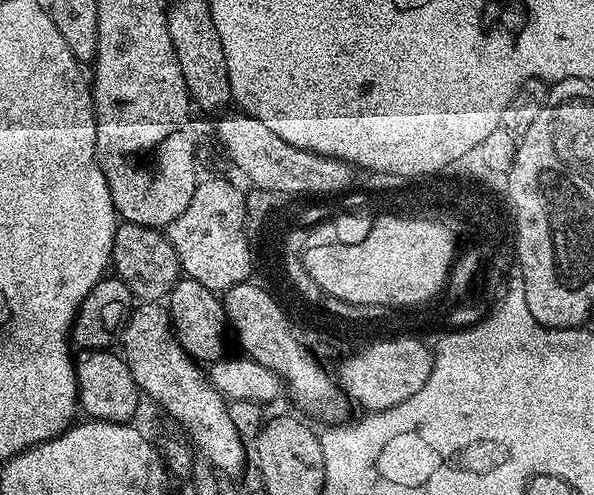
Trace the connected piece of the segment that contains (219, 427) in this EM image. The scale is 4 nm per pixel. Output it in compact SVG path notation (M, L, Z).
M145 302L136 305L131 315L127 317L127 324L121 335L122 357L127 360L129 372L133 372L133 380L139 385L140 391L147 394L187 433L186 441L193 447L194 453L203 457L215 472L222 472L232 476L238 475L238 470L243 466L243 447L245 441L238 434L237 429L230 420L228 399L224 398L201 371L200 363L190 358L185 348L175 339L175 332L171 328L171 313L166 305L159 302Z

